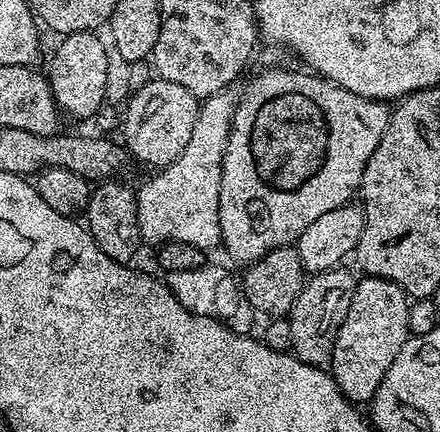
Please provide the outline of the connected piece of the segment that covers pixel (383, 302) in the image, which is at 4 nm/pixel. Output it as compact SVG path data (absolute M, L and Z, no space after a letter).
M363 276L356 281L353 300L345 324L337 332L329 363L329 373L347 401L367 404L374 398L381 380L385 380L385 372L389 372L389 364L397 360L397 352L401 352L409 337L408 305L407 293L389 280Z

